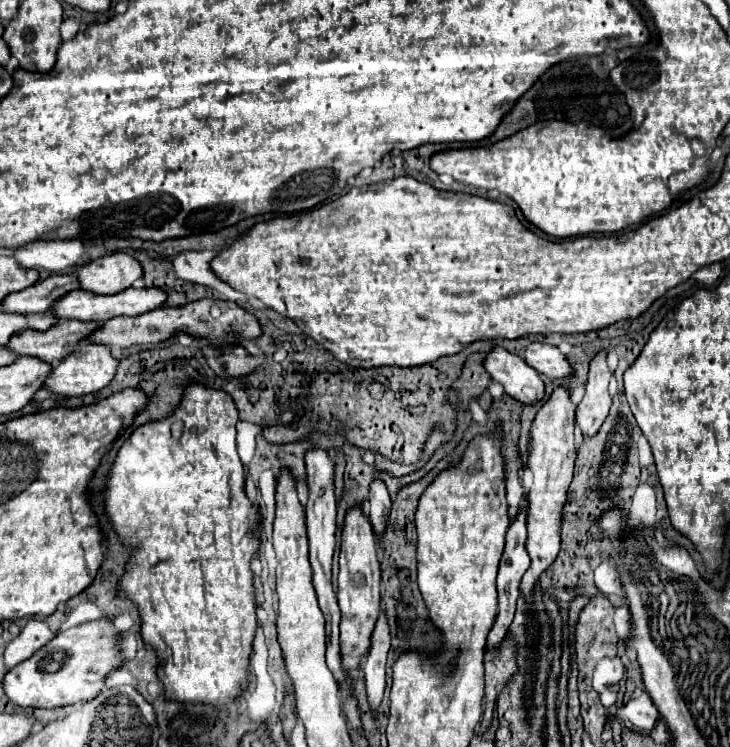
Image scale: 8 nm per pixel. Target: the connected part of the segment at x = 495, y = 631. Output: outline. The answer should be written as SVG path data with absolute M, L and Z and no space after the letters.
M519 510L519 514L515 516L515 520L511 522L511 526L507 530L507 544L505 544L505 552L503 552L503 558L501 558L501 564L499 564L499 576L497 576L499 610L497 610L495 624L493 624L493 628L489 632L489 638L487 638L487 652L503 642L503 638L507 636L507 630L511 626L511 620L513 620L513 614L515 614L515 606L517 606L517 598L521 596L519 584L521 584L521 578L527 572L529 564L531 564L529 554L525 550L525 540L527 540L527 510Z

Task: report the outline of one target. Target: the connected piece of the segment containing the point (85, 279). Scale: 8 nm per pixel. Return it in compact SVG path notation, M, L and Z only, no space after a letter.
M125 252L107 254L103 258L91 260L77 270L77 280L81 288L93 294L117 294L129 288L141 276L141 264Z

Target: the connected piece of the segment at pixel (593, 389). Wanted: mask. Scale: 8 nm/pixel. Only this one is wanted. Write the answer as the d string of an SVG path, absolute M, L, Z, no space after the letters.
M601 350L601 352L597 352L597 356L589 364L587 390L585 390L581 404L577 406L577 412L575 412L577 414L577 428L587 436L593 436L601 428L603 420L609 414L611 376L613 376L613 372L607 366L607 352Z

